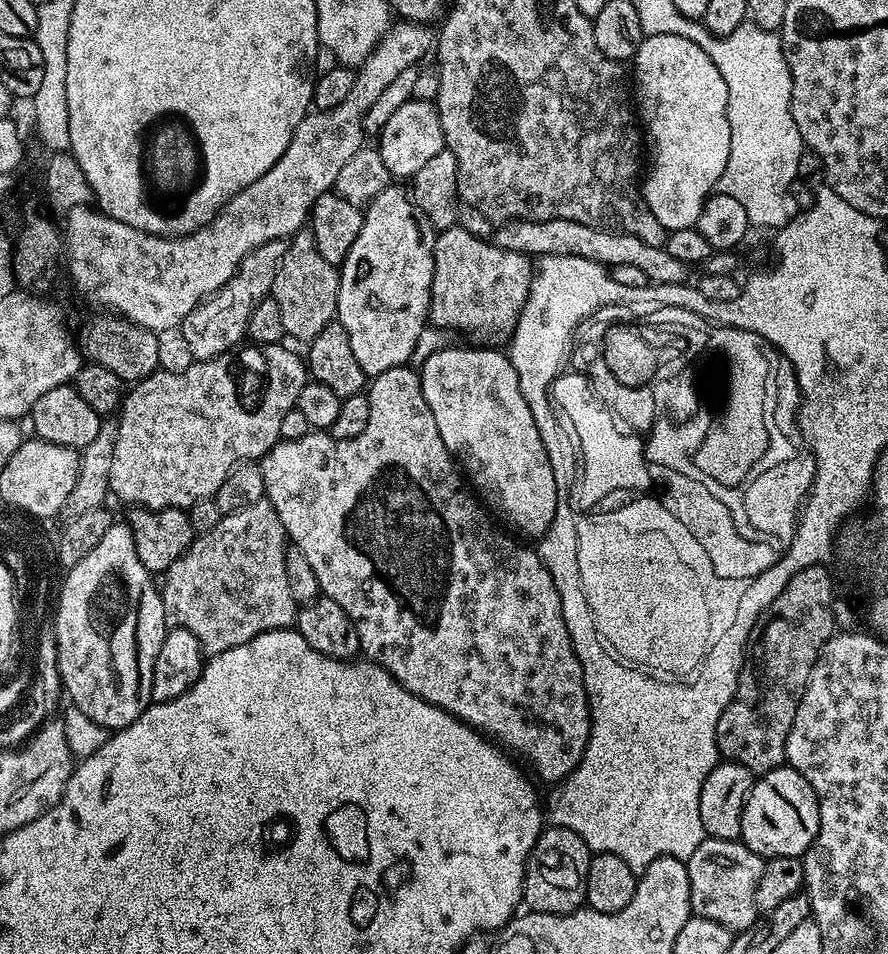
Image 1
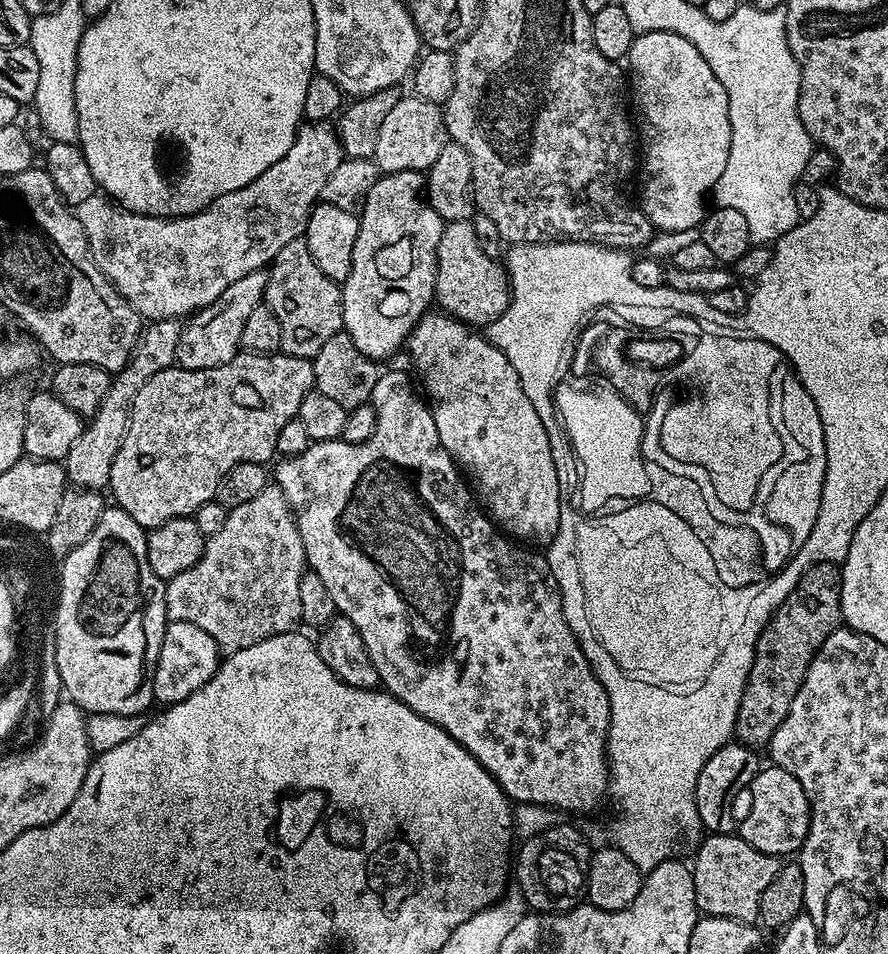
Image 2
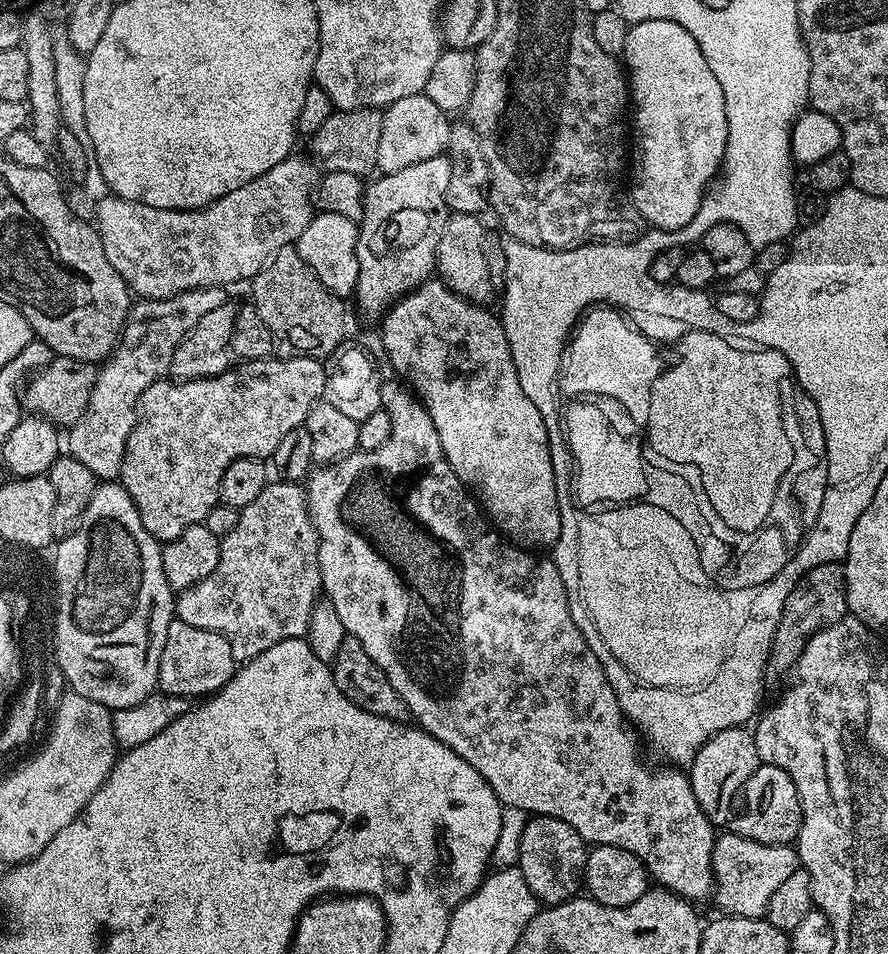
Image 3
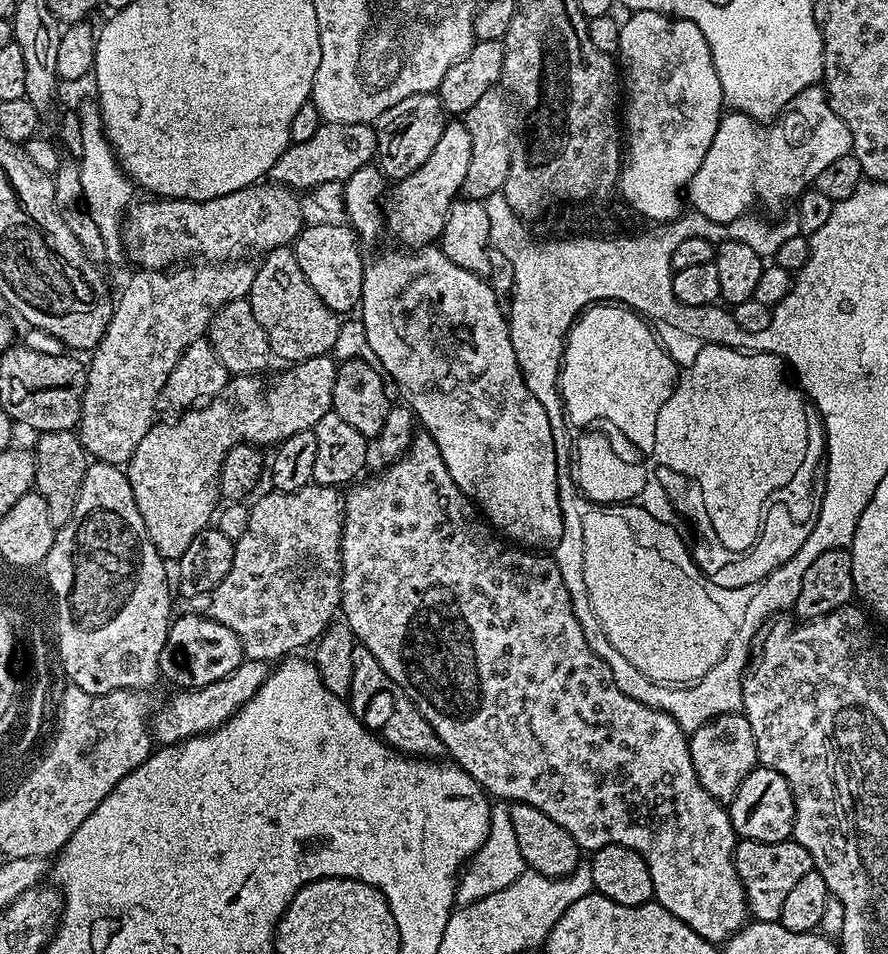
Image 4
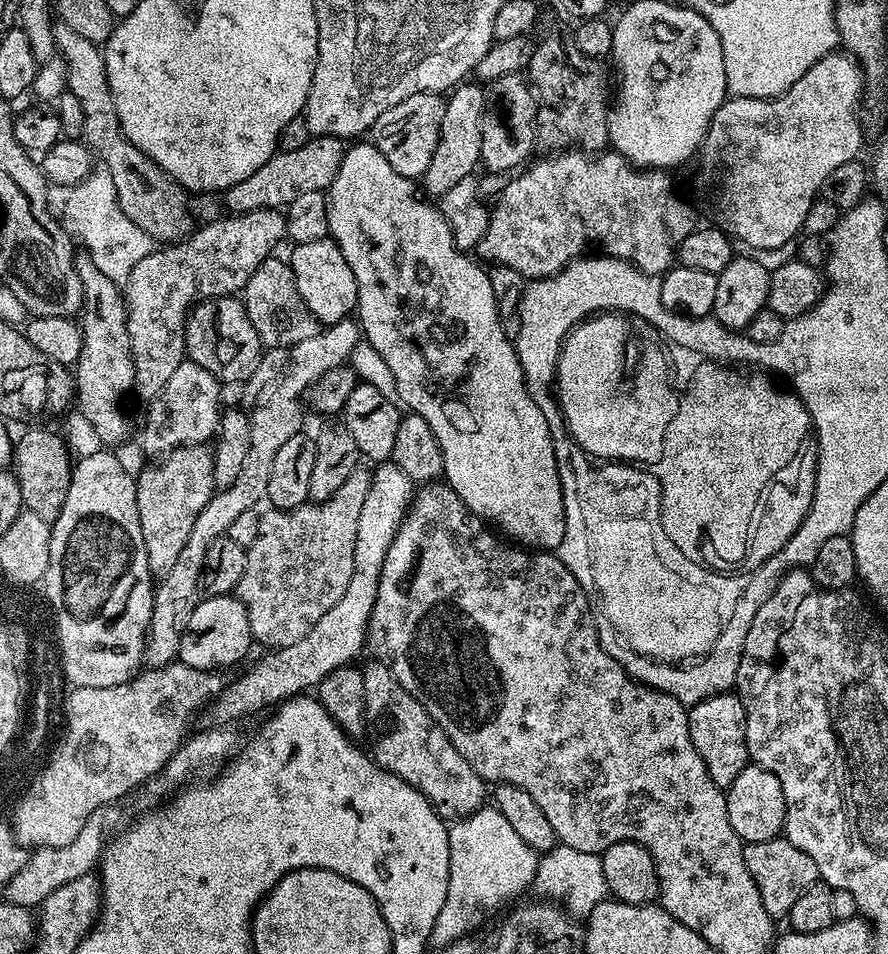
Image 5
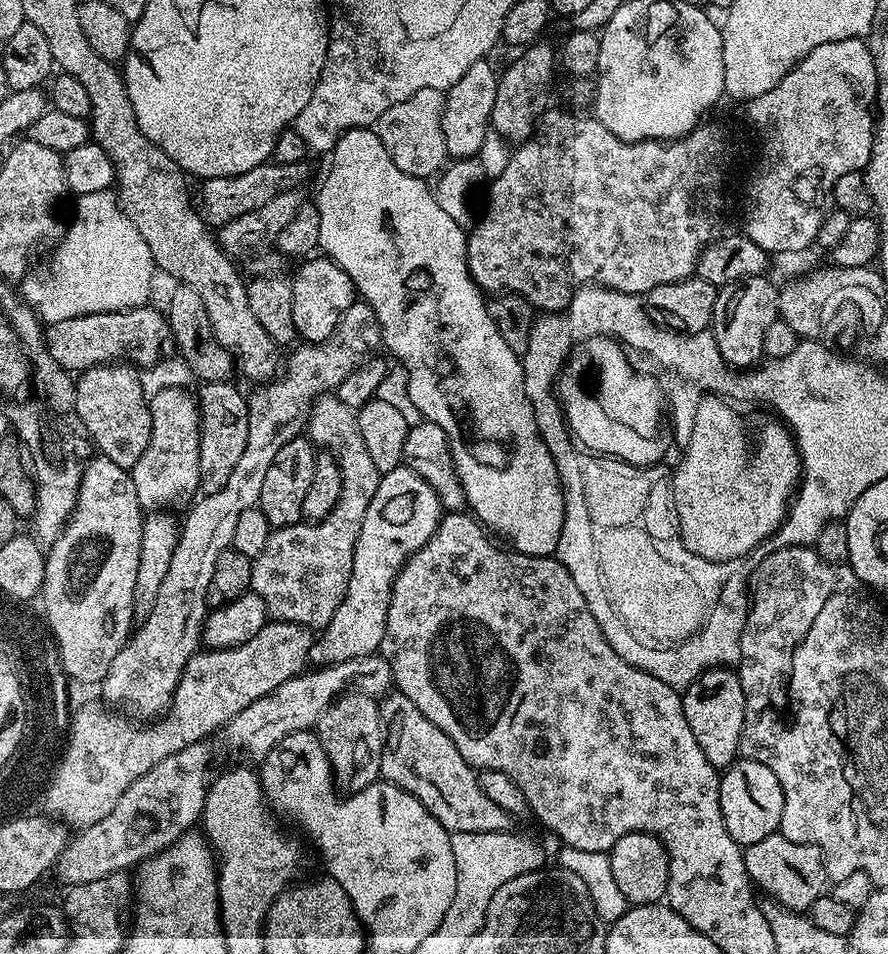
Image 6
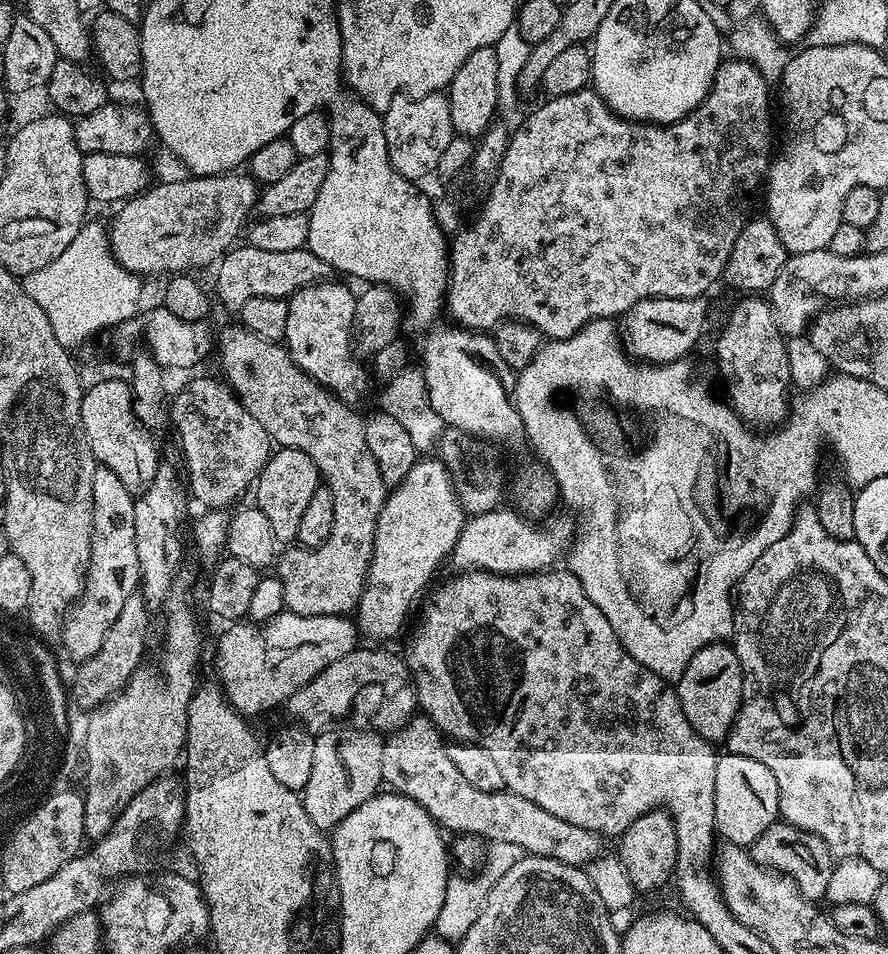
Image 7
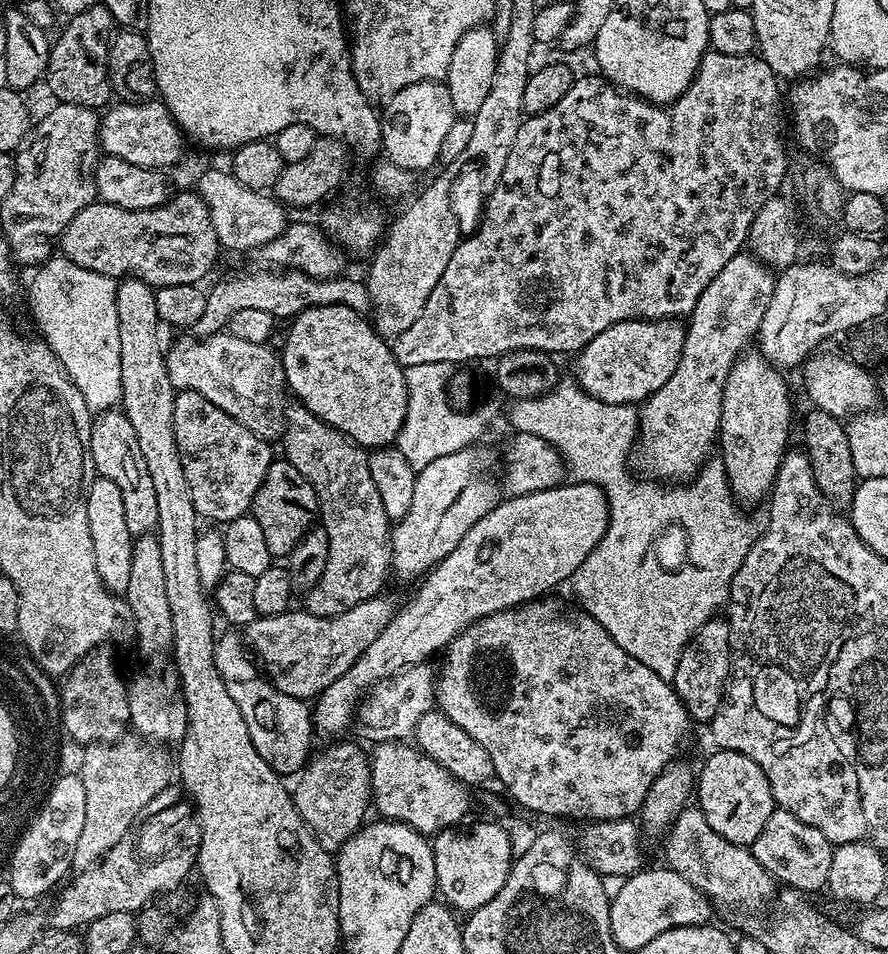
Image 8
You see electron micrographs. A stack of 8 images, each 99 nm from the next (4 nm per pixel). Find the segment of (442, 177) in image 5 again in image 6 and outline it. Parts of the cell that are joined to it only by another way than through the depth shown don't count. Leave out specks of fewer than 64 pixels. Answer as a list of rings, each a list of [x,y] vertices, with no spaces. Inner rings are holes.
[[[485,58],[474,62],[474,66],[470,66],[470,70],[466,70],[466,74],[462,74],[462,78],[458,78],[458,82],[454,82],[454,86],[446,89],[444,113],[442,114],[442,134],[446,142],[448,156],[452,160],[465,160],[467,156],[480,154],[488,132],[490,136],[490,117],[494,110],[494,94],[498,94],[498,82],[500,81],[497,69],[492,69],[490,61],[491,59]]]

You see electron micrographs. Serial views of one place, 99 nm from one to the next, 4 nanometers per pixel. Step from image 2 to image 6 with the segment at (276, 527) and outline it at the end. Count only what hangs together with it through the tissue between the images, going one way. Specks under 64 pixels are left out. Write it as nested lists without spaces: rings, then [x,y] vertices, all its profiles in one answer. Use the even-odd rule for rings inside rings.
[[[334,394],[318,396],[312,404],[312,412],[306,421],[306,432],[309,437],[328,436],[327,447],[338,451],[340,469],[342,470],[342,498],[338,498],[338,506],[324,520],[292,524],[289,528],[273,528],[262,554],[252,561],[251,591],[266,602],[268,616],[281,624],[300,624],[309,630],[322,630],[334,618],[334,610],[342,602],[346,594],[346,586],[350,582],[350,574],[354,566],[354,546],[358,542],[358,530],[362,530],[362,518],[366,518],[366,509],[370,507],[370,498],[374,498],[374,490],[378,490],[378,482],[382,473],[370,459],[366,451],[366,442],[362,442],[362,430],[358,430],[356,412],[346,402],[342,402]]]

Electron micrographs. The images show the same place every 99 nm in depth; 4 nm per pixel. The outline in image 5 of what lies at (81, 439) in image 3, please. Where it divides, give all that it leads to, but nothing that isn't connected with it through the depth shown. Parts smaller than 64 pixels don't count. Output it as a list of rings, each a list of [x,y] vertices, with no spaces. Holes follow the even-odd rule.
[[[259,208],[253,212],[228,214],[225,215],[225,217],[225,220],[210,221],[205,228],[197,227],[191,235],[179,242],[172,242],[167,246],[157,247],[146,255],[146,258],[142,258],[142,260],[134,266],[134,270],[130,272],[127,283],[123,285],[122,295],[128,310],[128,333],[130,334],[130,343],[132,344],[132,361],[134,362],[134,370],[136,371],[134,392],[135,395],[140,395],[141,398],[144,399],[144,402],[151,402],[152,399],[164,389],[166,382],[170,382],[174,370],[178,370],[180,363],[186,359],[186,353],[184,351],[184,324],[188,321],[188,313],[192,311],[194,305],[201,300],[207,300],[213,296],[230,296],[239,293],[246,286],[250,274],[254,274],[254,270],[258,270],[258,266],[262,266],[262,262],[277,251],[276,247],[279,246],[280,239],[282,241],[285,239],[286,216],[283,211],[274,208]]]

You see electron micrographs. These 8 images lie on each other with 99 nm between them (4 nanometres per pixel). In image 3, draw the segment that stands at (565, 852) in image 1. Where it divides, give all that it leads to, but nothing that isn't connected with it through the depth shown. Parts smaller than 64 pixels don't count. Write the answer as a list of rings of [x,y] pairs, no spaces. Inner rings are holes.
[[[532,816],[522,830],[518,865],[539,903],[551,906],[573,899],[579,893],[576,891],[581,891],[589,851],[589,845],[566,822],[549,816]]]

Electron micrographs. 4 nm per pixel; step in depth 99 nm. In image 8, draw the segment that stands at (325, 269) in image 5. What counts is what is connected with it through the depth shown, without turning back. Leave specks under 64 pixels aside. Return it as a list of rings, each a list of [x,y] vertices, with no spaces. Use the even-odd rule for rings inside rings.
[[[310,306],[302,310],[297,316],[291,317],[288,328],[288,337],[284,340],[284,352],[279,353],[281,362],[284,364],[284,382],[289,393],[297,396],[299,403],[305,408],[309,408],[314,415],[322,422],[326,422],[331,428],[338,431],[349,440],[360,445],[365,450],[379,450],[395,445],[396,435],[402,430],[402,422],[406,418],[406,402],[408,401],[408,391],[406,390],[406,378],[404,369],[394,358],[389,341],[376,333],[375,327],[371,323],[364,321],[365,317],[361,313],[350,310],[350,306]]]

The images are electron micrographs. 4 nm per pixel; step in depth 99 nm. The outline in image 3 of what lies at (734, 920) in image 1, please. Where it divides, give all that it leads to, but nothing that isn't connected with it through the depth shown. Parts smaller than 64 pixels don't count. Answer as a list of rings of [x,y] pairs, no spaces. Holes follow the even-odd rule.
[[[734,830],[724,831],[717,835],[712,855],[714,901],[726,916],[755,920],[767,917],[770,898],[788,875],[801,867],[800,857],[792,844],[763,844],[739,836]]]

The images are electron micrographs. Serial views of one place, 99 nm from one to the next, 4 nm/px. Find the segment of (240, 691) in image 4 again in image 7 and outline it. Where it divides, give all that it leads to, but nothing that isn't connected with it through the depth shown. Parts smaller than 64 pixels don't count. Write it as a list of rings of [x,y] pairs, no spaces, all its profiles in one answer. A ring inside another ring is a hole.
[[[438,458],[432,460],[417,459],[416,465],[406,474],[401,484],[395,485],[385,495],[382,514],[378,514],[378,526],[374,530],[372,561],[368,567],[368,580],[360,595],[360,601],[354,613],[354,623],[361,637],[369,636],[369,641],[384,642],[394,635],[408,616],[412,603],[420,591],[429,587],[428,579],[436,572],[440,563],[447,561],[452,548],[458,542],[461,530],[464,529],[466,513],[460,508],[456,497],[456,488],[452,478]]]

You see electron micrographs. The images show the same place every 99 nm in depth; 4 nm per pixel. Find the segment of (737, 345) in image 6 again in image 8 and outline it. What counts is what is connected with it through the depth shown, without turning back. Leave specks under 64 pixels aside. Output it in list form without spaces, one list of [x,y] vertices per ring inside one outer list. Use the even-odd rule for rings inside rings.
[[[748,350],[734,361],[726,378],[726,386],[722,390],[718,452],[720,448],[719,459],[723,463],[729,485],[737,497],[760,500],[764,496],[765,499],[776,482],[780,464],[789,447],[788,430],[792,426],[792,396],[788,393],[788,384],[784,381],[784,376],[785,373],[772,365],[767,356],[756,350]]]

